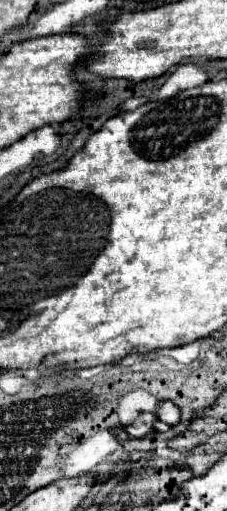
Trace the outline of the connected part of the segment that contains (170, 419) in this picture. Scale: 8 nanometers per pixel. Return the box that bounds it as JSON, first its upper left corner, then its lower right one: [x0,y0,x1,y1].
[157,402,179,426]

